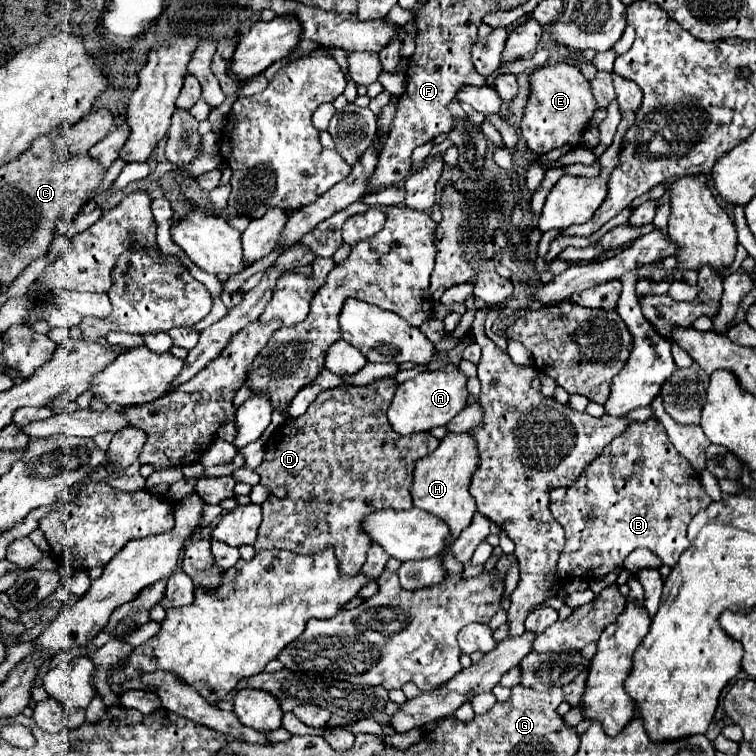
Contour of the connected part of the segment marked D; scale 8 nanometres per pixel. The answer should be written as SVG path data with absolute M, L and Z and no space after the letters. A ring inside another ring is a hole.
M382 378L378 382L374 380L368 386L336 386L324 390L308 406L306 414L298 418L286 418L286 422L270 436L264 448L264 460L256 468L256 472L262 486L266 486L268 490L284 488L286 496L278 498L270 494L264 500L264 518L254 544L256 550L284 548L296 554L312 554L332 544L336 548L340 570L344 574L358 574L362 570L362 564L366 562L366 552L370 548L370 540L362 528L364 516L370 516L372 512L384 508L410 510L414 506L410 496L414 466L422 456L430 454L438 446L438 440L430 432L422 432L416 436L400 436L398 432L392 432L386 412L388 404L392 404L396 388L398 382L394 378ZM322 448L326 448L324 456L320 456Z

